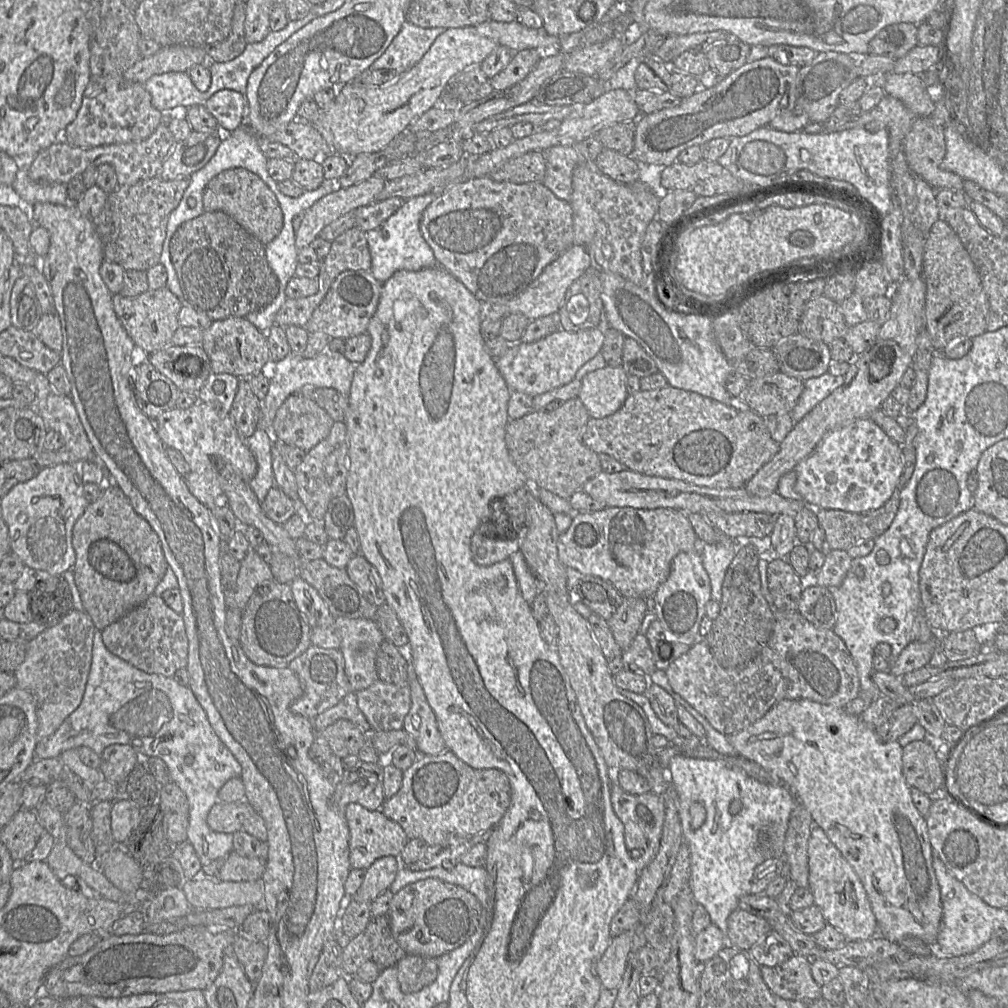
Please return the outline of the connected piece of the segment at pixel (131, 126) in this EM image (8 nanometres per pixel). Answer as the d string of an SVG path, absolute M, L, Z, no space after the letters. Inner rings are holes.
M91 74L84 91L82 105L76 118L65 128L65 142L76 147L97 147L124 144L147 139L164 121L164 113L157 110L143 84L126 81L122 77L99 77Z

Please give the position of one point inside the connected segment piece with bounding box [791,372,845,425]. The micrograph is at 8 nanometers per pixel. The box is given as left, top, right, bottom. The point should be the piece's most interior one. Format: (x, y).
(816, 389)

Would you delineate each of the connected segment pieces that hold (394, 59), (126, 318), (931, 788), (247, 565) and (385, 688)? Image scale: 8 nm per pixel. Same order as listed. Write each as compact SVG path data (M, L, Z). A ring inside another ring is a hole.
M407 20L385 52L369 68L404 73L421 60L445 30L442 27L422 28Z
M167 287L147 290L135 298L114 294L112 302L117 317L135 343L139 354L149 356L172 345L173 334L180 327L178 315L183 303Z
M913 741L903 748L902 768L906 783L931 798L940 795L940 763L928 741Z
M251 547L246 557L241 561L236 584L231 590L226 590L225 602L228 608L244 610L256 588L265 581L273 579L273 575L268 563L266 563L257 553L256 548Z
M378 679L367 689L355 694L358 708L371 726L372 732L403 729L404 719L411 708L409 684L394 685Z

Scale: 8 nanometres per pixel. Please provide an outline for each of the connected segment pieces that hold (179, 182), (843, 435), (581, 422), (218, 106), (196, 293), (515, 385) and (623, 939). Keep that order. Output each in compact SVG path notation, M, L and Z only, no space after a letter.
M159 176L132 185L118 186L96 218L92 220L100 239L104 260L126 270L148 271L160 264L170 214L189 186L189 177L165 181Z
M862 418L827 434L814 451L796 465L794 471L796 472L795 490L804 502L814 509L874 511L882 507L896 491L903 472L903 457L899 444L873 420Z
M576 397L557 404L553 409L532 411L519 419L509 418L505 442L510 457L532 487L569 500L603 469L598 454L582 441L590 415L581 400Z
M234 90L214 93L205 103L223 133L229 133L246 122L246 97Z
M204 212L180 225L170 242L170 257L187 303L185 305L212 321L262 312L278 295L279 281L268 264L265 245L225 212Z
M559 328L536 342L511 344L502 357L494 358L495 364L510 391L535 397L573 381L578 370L601 352L604 339L605 329L567 332Z
M634 930L623 932L612 938L602 957L594 965L594 973L606 989L619 988L632 949Z

